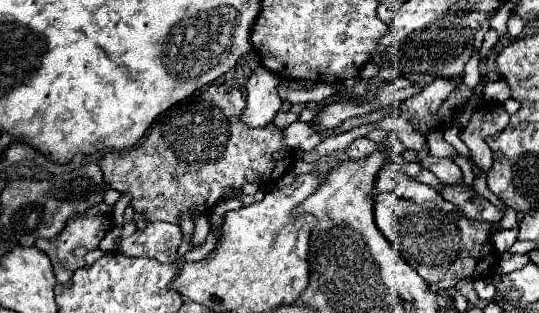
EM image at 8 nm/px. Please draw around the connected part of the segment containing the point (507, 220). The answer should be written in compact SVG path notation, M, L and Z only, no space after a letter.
M508 207L500 222L492 225L492 237L499 231L517 227L518 224L516 216L517 216L516 211L511 207Z

